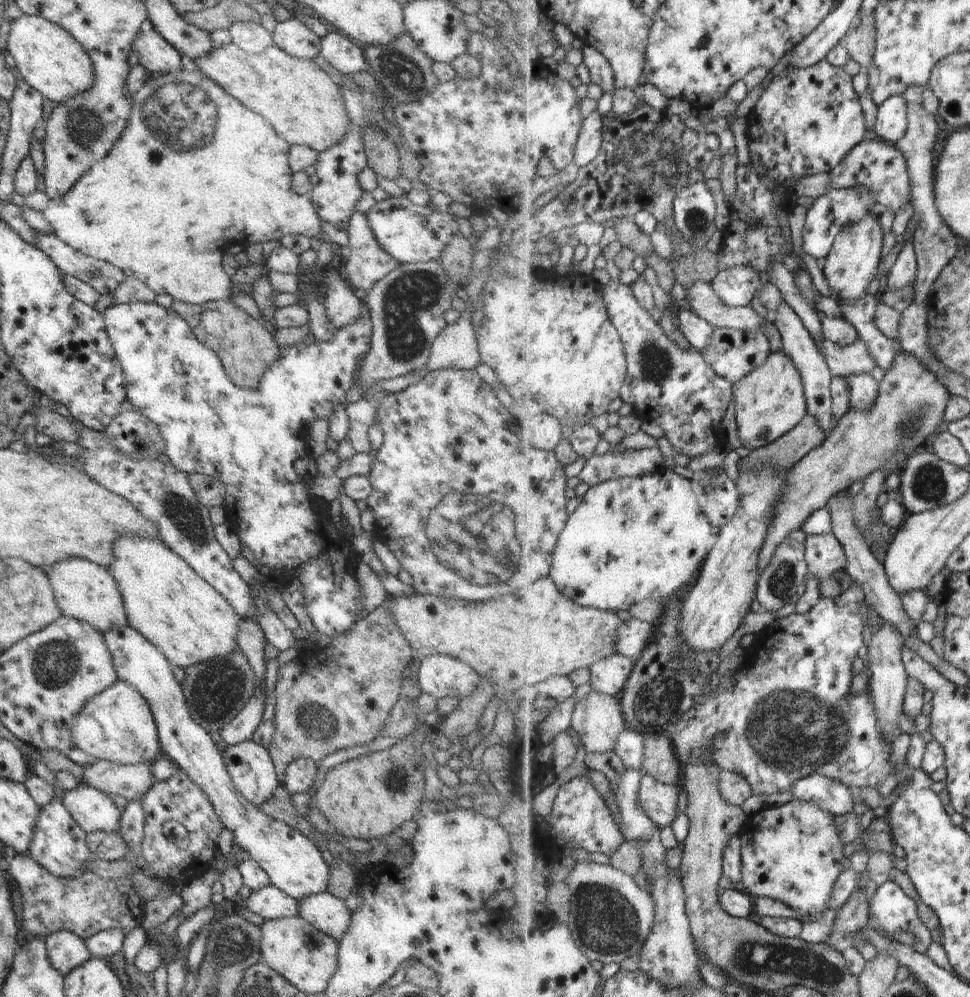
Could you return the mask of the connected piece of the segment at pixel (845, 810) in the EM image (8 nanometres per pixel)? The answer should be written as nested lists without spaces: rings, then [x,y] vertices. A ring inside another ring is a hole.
[[[826,775],[799,780],[792,791],[796,799],[813,802],[835,817],[854,813],[851,788]]]

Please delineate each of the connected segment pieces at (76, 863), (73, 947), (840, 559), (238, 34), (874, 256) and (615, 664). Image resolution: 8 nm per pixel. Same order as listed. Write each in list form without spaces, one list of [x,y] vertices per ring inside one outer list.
[[[54,798],[39,810],[35,835],[29,852],[31,857],[50,874],[61,879],[70,879],[88,872],[87,863],[94,854],[88,848],[86,837],[87,833],[70,816],[60,800]]]
[[[70,931],[49,934],[45,938],[45,947],[50,962],[63,976],[91,958],[85,941]]]
[[[834,533],[807,538],[807,561],[811,576],[820,581],[829,579],[840,570],[846,572],[849,567],[846,549]]]
[[[239,22],[229,28],[231,42],[244,52],[258,54],[275,44],[273,35],[256,23]]]
[[[881,209],[848,225],[836,239],[832,252],[825,260],[825,273],[830,279],[832,295],[838,302],[858,300],[866,296],[870,282],[878,276],[883,263],[884,228],[880,224]]]
[[[616,652],[591,666],[592,688],[598,692],[620,697],[634,670],[636,661]]]

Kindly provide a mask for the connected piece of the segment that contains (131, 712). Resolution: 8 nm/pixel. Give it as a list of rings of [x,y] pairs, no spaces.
[[[120,680],[84,705],[83,711],[75,718],[75,723],[71,727],[71,735],[74,746],[89,756],[94,756],[96,761],[137,765],[153,763],[162,755],[158,729],[147,700],[131,684]]]

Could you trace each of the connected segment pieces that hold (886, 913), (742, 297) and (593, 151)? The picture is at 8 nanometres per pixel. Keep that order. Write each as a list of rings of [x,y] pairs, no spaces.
[[[888,881],[877,889],[871,900],[871,926],[877,925],[888,934],[908,932],[916,935],[915,949],[929,954],[932,930],[922,922],[917,901],[904,892],[898,882]]]
[[[740,265],[730,270],[721,271],[713,282],[716,292],[731,307],[746,307],[752,298],[758,297],[764,287],[761,272],[756,267]]]
[[[596,109],[585,120],[579,142],[576,145],[575,164],[578,167],[587,167],[593,160],[598,158],[603,147],[604,127],[608,118]]]

